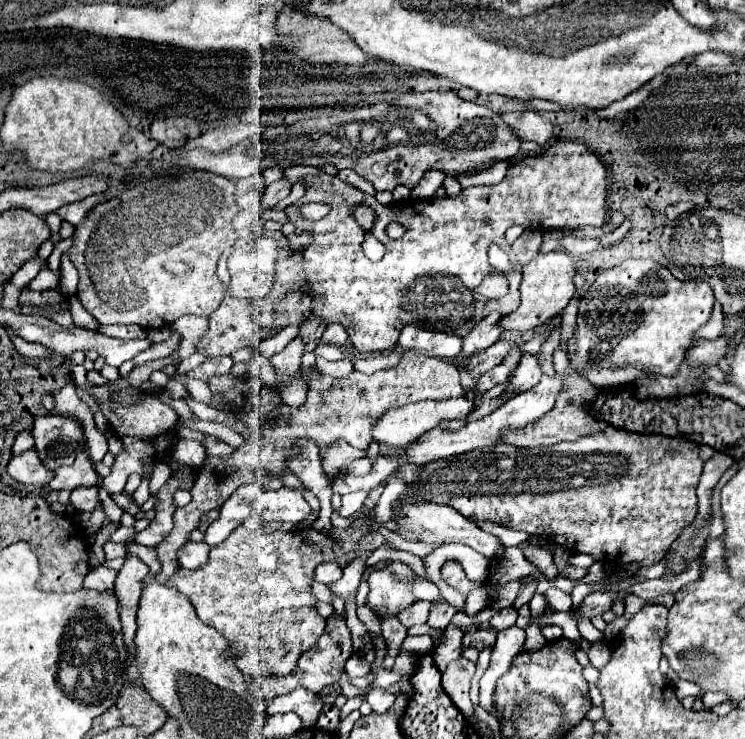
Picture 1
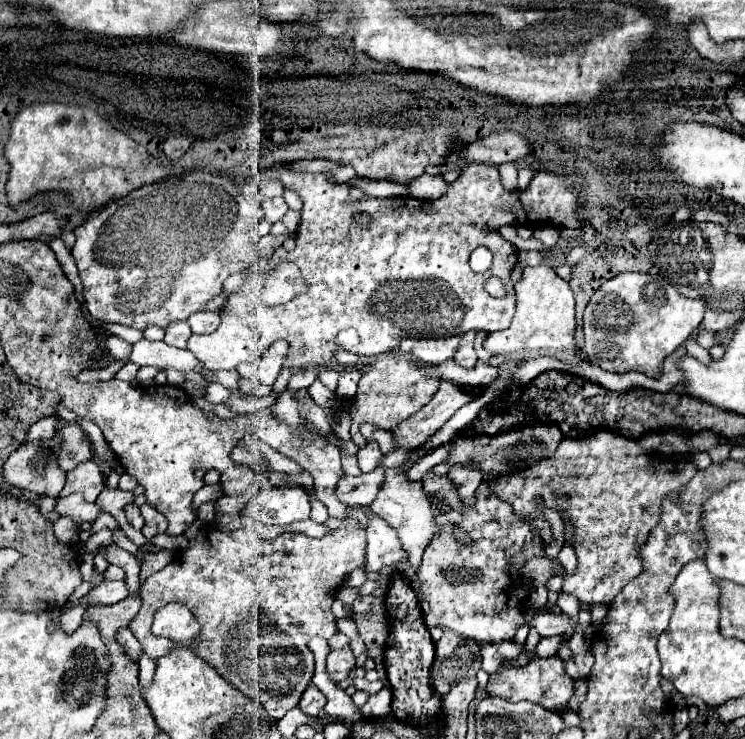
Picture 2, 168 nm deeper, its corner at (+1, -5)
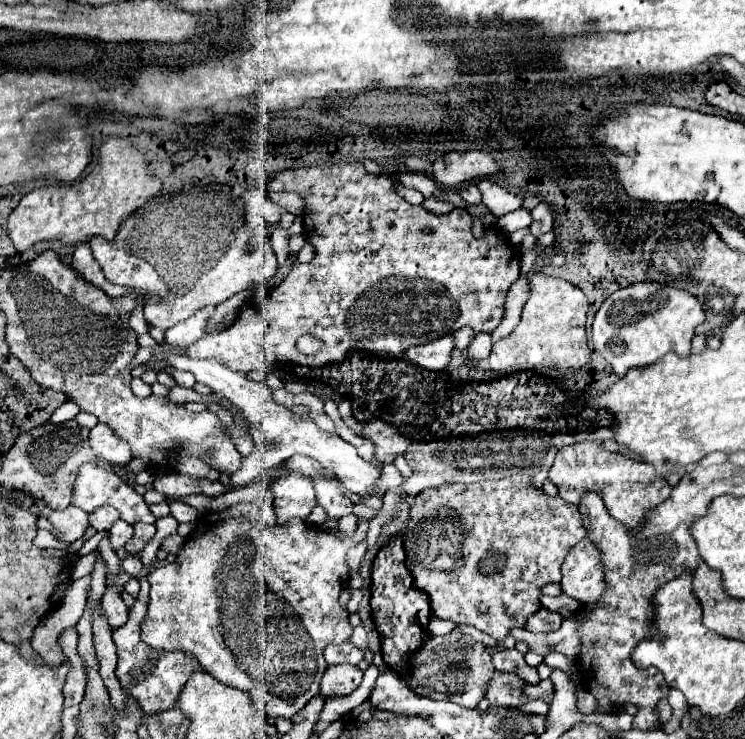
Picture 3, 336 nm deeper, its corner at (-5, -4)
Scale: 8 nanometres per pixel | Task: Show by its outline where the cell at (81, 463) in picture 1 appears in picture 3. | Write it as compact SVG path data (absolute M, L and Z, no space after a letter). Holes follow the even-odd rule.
M84 463L80 469L78 469L78 477L76 477L76 483L74 483L74 491L72 491L72 505L92 513L94 509L102 507L102 505L110 505L114 509L120 511L120 517L134 525L138 521L142 523L154 523L154 515L148 511L148 505L146 501L142 499L142 495L138 495L128 483L124 483L114 471L108 471L108 469L102 469L100 465L96 463Z

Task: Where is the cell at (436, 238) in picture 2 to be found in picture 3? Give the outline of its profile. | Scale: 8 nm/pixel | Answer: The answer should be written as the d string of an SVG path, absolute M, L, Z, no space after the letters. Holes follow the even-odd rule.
M338 163L338 165L310 165L310 167L300 167L300 169L288 169L288 171L280 171L276 173L270 181L268 181L268 189L270 191L294 191L300 197L304 197L306 201L306 209L304 209L304 217L306 217L306 225L304 225L304 237L310 241L310 245L316 249L316 255L310 263L300 263L294 261L290 273L286 275L286 279L282 279L280 285L276 285L260 303L258 311L244 319L244 311L238 313L236 321L226 327L220 333L214 335L204 335L202 339L198 339L194 345L190 345L186 349L186 353L190 357L196 359L208 359L208 357L216 357L222 363L226 363L230 369L240 371L240 373L248 373L248 371L266 371L266 367L270 365L304 365L304 367L324 367L332 361L342 361L344 357L348 357L348 353L352 349L364 349L364 351L388 351L394 357L402 355L408 347L412 345L424 345L430 343L434 339L440 339L444 335L450 335L462 327L472 327L474 331L492 331L494 327L500 325L502 315L504 315L504 299L506 299L506 291L510 289L510 285L518 279L520 275L520 253L518 249L508 241L508 237L502 233L502 229L498 229L496 225L484 227L484 235L480 239L476 239L472 235L472 215L466 209L452 209L446 215L434 215L430 211L426 211L422 205L410 205L408 201L404 201L400 195L394 193L392 189L392 179L386 175L368 175L362 167L362 163ZM344 263L344 269L342 269ZM310 277L316 279L316 285L310 285ZM300 335L316 335L324 341L324 349L316 355L300 355L300 351L296 349L296 339Z

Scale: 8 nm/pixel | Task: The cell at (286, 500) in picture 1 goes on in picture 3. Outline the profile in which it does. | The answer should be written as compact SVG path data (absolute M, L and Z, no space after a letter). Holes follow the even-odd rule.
M288 473L270 483L270 489L274 493L274 511L280 525L296 517L306 519L316 505L312 483L302 473Z

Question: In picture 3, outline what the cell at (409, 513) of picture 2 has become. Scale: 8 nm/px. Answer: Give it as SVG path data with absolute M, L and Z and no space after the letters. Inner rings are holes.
M156 345L154 353L156 353L156 359L168 363L170 367L176 367L176 369L182 369L182 371L190 371L196 377L196 381L208 385L214 393L220 393L232 405L236 405L252 425L256 425L256 427L260 425L264 429L264 435L271 443L270 448L267 449L262 443L255 443L253 452L242 459L240 469L230 478L232 487L246 486L248 482L251 483L257 477L261 477L264 471L273 466L278 467L279 464L283 463L288 457L296 455L296 453L314 457L322 467L334 471L342 479L344 487L350 489L352 493L362 493L362 491L378 485L378 481L382 477L382 471L378 467L370 465L368 461L364 461L356 453L354 445L346 443L338 435L330 435L330 433L320 431L316 423L296 423L288 409L284 409L284 407L280 407L280 405L276 405L272 401L272 391L264 383L246 379L242 373L226 369L226 365L216 361L216 359L192 359L186 353L182 353L182 351L176 353L170 347L166 347L166 345Z

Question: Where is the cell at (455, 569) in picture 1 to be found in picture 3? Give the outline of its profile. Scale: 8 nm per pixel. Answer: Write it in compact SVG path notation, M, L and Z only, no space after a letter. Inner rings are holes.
M516 475L470 485L450 483L418 493L410 507L404 551L414 585L428 593L432 613L438 619L476 627L494 637L498 641L496 649L504 651L504 639L512 629L524 629L524 621L540 609L542 587L548 583L560 583L560 567L566 555L584 537L584 517L580 517L576 505L570 505L560 497L548 497L544 491L534 489L530 477Z

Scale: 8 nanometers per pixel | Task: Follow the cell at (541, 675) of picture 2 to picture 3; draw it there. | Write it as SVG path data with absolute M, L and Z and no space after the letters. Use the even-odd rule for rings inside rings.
M494 673L486 691L486 699L494 705L520 707L530 701L530 697L524 695L524 685L526 681L520 681L516 673Z

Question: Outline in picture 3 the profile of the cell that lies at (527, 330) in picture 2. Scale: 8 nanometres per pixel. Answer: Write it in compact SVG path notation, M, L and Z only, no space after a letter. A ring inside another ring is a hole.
M534 273L528 277L530 297L522 309L522 321L504 339L492 345L488 357L492 357L494 369L504 369L508 373L516 371L538 371L546 367L558 369L580 369L590 357L586 343L586 295L564 279L556 279L544 273Z

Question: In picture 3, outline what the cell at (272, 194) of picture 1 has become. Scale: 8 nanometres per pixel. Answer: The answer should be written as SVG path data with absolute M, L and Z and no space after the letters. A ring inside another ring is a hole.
M248 191L246 195L246 223L250 227L250 231L256 229L264 229L268 225L268 221L276 223L280 219L281 213L286 213L284 207L277 207L268 199L268 195L258 193L258 191Z

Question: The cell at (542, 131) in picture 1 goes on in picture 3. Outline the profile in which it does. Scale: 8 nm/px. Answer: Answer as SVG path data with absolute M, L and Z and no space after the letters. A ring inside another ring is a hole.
M452 151L434 161L432 177L446 189L458 189L458 185L490 177L500 171L500 163L484 151Z

